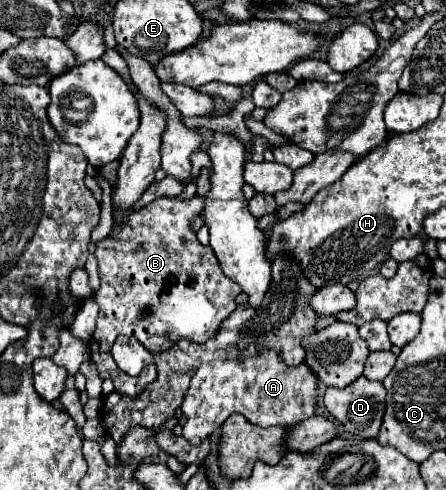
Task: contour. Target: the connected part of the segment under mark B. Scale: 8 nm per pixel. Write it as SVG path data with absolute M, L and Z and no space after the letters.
M160 197L140 211L134 211L128 215L124 225L118 225L112 229L112 233L96 243L96 259L98 259L98 271L100 271L100 289L94 295L94 299L100 305L98 325L90 339L90 359L96 363L98 373L102 379L112 379L118 393L124 395L138 395L146 389L148 383L156 381L156 367L144 367L140 375L130 377L122 373L110 355L110 347L120 335L132 335L140 339L144 347L152 353L160 353L170 349L178 339L190 339L196 343L208 341L220 327L220 323L236 309L236 297L242 293L240 285L236 281L224 277L220 273L220 265L216 261L216 255L210 247L202 247L196 239L196 233L190 229L190 221L200 215L200 209L204 207L202 197L194 197L190 201L178 201L176 197Z

